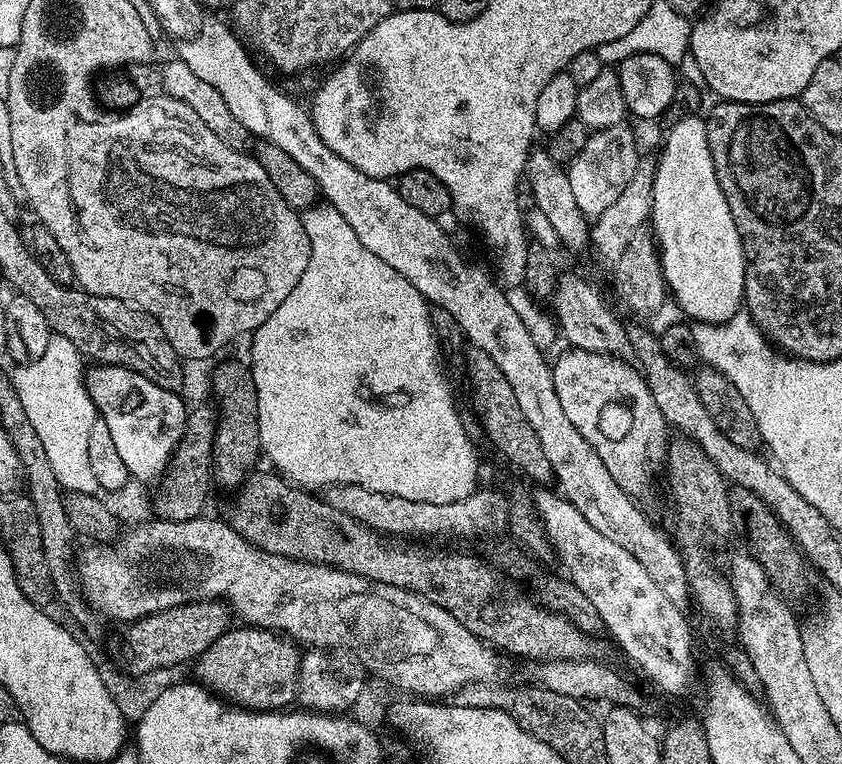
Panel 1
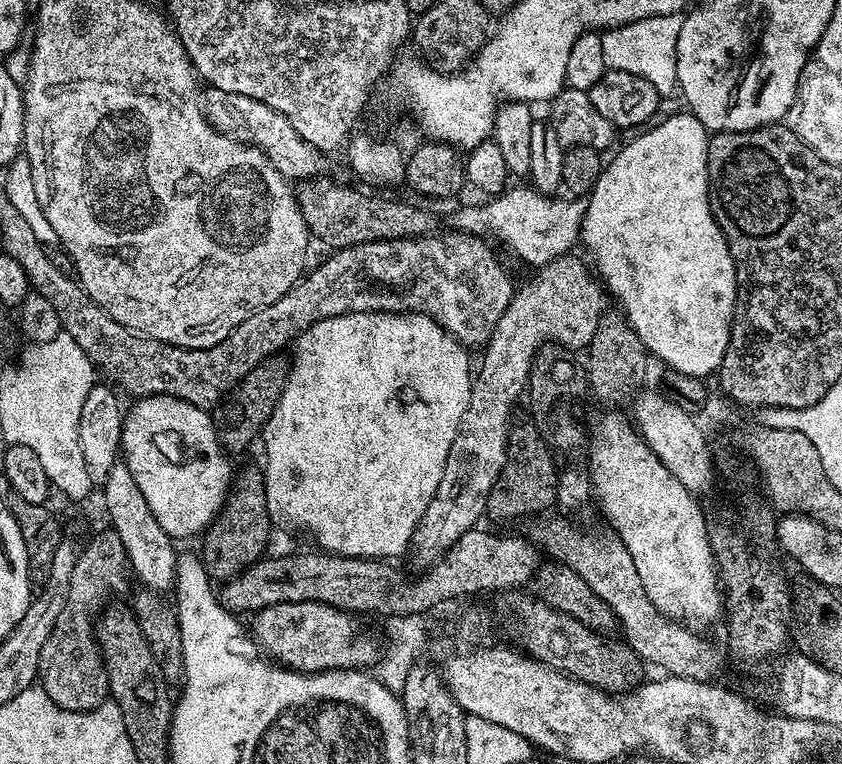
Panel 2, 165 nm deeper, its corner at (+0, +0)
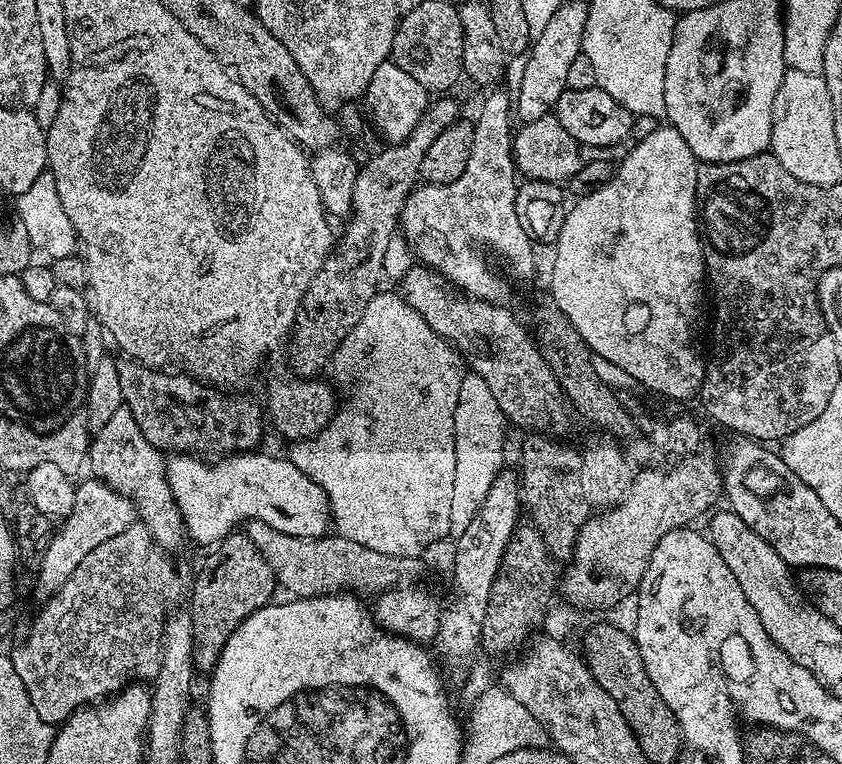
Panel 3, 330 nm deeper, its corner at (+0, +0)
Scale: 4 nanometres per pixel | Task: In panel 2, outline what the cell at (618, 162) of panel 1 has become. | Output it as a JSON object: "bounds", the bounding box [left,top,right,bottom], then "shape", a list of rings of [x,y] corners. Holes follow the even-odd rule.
{"bounds":[446,184,586,268],"shape":[[[526,184],[516,188],[512,186],[487,199],[484,205],[462,204],[457,212],[446,217],[446,224],[451,231],[482,236],[487,229],[498,234],[520,259],[534,266],[533,268],[541,268],[558,257],[567,255],[579,241],[586,202],[580,198],[566,200],[562,197],[550,199],[545,193]]]}

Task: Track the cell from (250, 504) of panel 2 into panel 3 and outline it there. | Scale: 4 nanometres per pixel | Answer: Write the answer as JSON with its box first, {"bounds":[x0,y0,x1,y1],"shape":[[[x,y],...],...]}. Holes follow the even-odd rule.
{"bounds":[190,530,278,674],"shape":[[[233,530],[225,540],[220,541],[211,549],[212,552],[204,560],[204,565],[200,568],[200,573],[196,576],[196,581],[191,581],[190,596],[192,592],[192,637],[194,638],[194,666],[197,673],[208,674],[216,667],[218,658],[234,630],[250,614],[254,614],[260,608],[273,603],[275,592],[278,592],[276,575],[270,570],[270,562],[258,554],[258,546],[250,542],[247,534],[240,530]]]}

